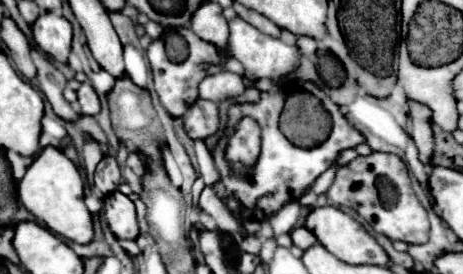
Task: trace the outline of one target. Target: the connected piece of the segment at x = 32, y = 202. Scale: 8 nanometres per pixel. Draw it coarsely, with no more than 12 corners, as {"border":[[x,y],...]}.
{"border":[[41,150],[19,182],[23,206],[77,244],[93,238],[77,166]]}

